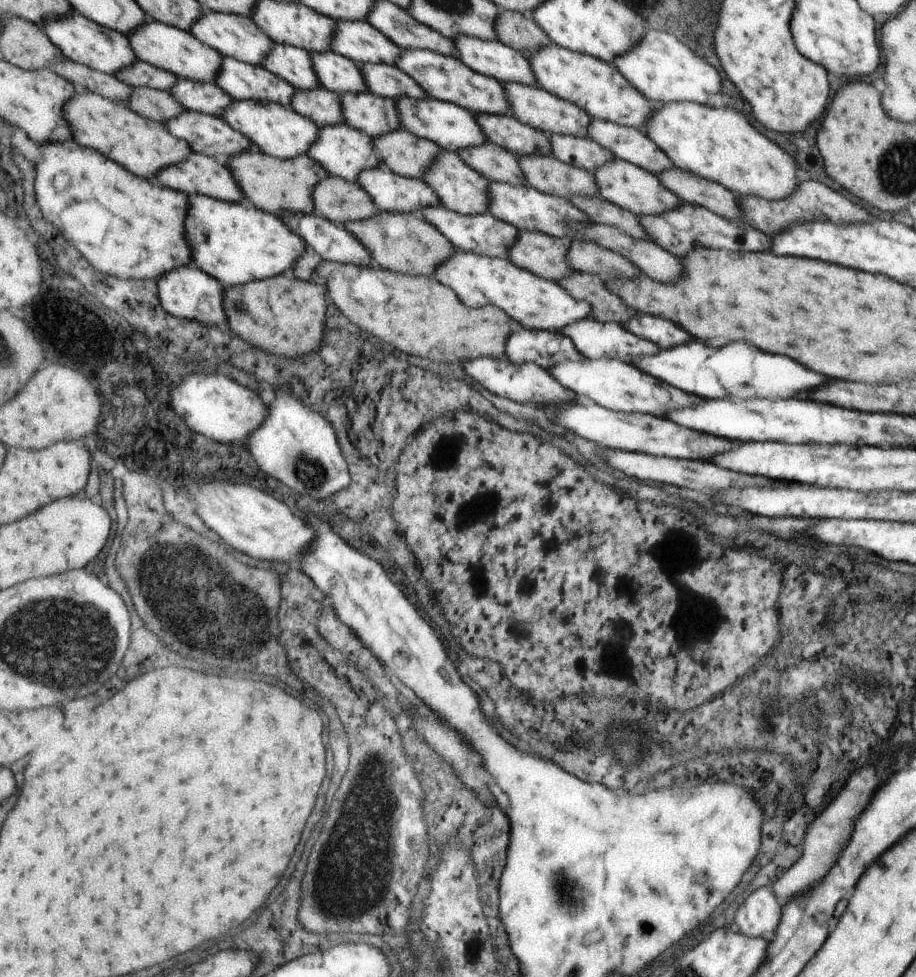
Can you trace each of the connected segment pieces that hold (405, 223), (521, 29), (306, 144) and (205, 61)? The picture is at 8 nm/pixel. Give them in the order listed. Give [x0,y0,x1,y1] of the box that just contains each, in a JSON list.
[[346,211,457,277],[497,10,552,55],[223,100,321,160],[129,19,225,82]]

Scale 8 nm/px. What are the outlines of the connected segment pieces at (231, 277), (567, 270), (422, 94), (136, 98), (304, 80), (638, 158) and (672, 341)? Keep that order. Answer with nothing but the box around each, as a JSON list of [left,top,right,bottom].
[[188,194,308,289],[508,232,574,283],[360,63,428,101],[131,88,187,122],[264,43,322,90],[588,119,676,175],[623,312,694,349]]

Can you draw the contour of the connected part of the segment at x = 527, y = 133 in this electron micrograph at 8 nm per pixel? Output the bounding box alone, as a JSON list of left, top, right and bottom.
[475,114,553,156]

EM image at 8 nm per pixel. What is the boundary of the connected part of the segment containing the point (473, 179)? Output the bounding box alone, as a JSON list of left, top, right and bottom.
[423,149,491,216]

